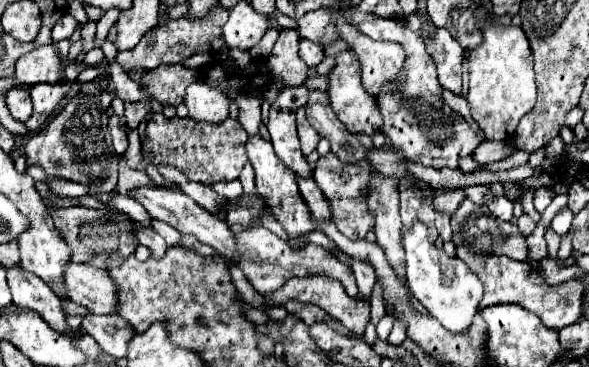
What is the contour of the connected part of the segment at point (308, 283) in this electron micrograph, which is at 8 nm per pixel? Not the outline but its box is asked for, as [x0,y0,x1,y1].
[268,276,370,336]

